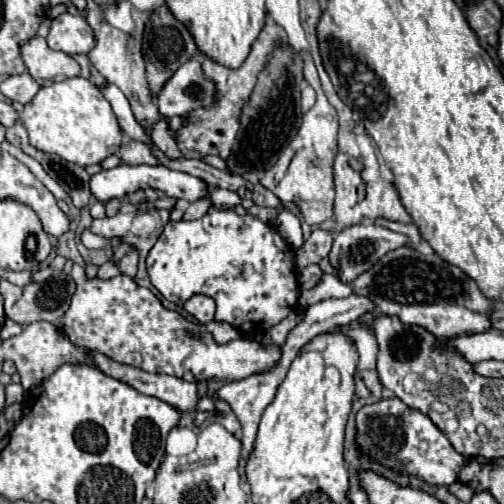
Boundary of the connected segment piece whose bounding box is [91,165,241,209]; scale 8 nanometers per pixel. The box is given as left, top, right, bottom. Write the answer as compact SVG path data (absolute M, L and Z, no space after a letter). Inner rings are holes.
M119 165L119 167L109 169L109 171L99 171L97 175L91 177L91 195L97 201L101 201L101 203L105 203L109 199L115 199L115 197L121 199L127 193L133 193L137 189L147 189L147 187L159 189L159 191L167 193L173 199L183 199L185 197L187 201L197 201L199 197L209 195L211 203L215 207L221 207L221 209L233 209L235 205L241 203L241 197L237 193L227 191L227 189L219 189L219 187L209 187L203 179L187 175L187 173L181 173L181 171L173 171L173 169L165 167L165 165L155 165L155 167L151 167L151 165L137 165L137 167Z

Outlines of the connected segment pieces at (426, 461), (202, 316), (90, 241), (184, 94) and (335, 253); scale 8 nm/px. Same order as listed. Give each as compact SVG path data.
M381 399L357 413L357 445L381 465L413 473L431 485L451 485L467 459L455 451L451 441L421 411L407 407L401 399Z
M195 295L191 297L183 309L187 313L191 313L199 323L207 325L213 321L213 315L215 315L215 301L211 301L211 297L205 297L205 295Z
M85 230L81 235L81 241L85 247L89 249L99 249L104 248L108 245L118 245L120 244L120 240L116 237L107 239L105 237L99 237L95 235L90 230Z
M183 63L157 93L157 107L163 117L185 117L191 109L215 103L215 85L203 77L201 63Z
M359 223L359 225L351 225L345 227L343 231L337 233L331 253L329 253L329 261L333 267L339 269L339 279L343 283L351 283L359 273L371 269L371 265L375 261L379 261L379 257L383 257L383 253L403 247L407 245L407 235L403 233L393 233L391 229L383 227L383 225L375 225L375 223Z

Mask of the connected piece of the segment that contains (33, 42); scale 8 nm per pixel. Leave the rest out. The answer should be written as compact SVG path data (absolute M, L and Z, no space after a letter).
M39 35L31 37L29 41L25 41L21 45L21 57L23 57L23 63L29 71L29 75L39 83L39 85L51 85L53 81L63 81L63 79L69 79L69 77L77 77L79 75L79 65L65 53L59 53L59 51L53 51L49 49L47 41Z

